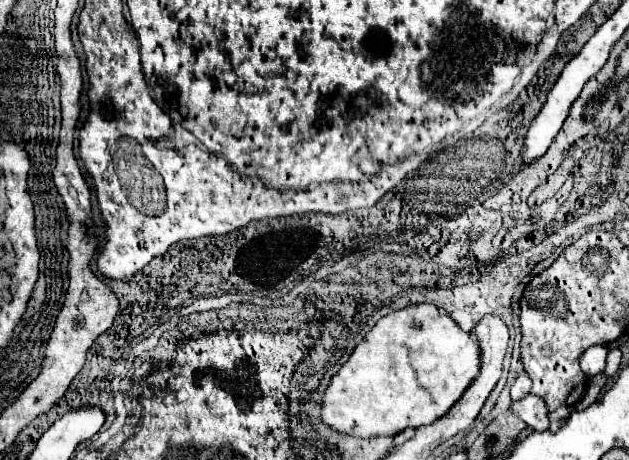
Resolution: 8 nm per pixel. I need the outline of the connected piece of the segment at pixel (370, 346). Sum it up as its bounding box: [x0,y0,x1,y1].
[322,304,480,436]

